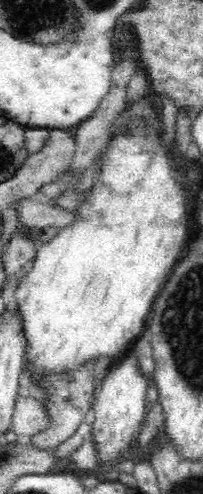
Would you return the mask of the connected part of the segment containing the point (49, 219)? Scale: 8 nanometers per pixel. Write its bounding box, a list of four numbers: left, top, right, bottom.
[16,198,74,230]

